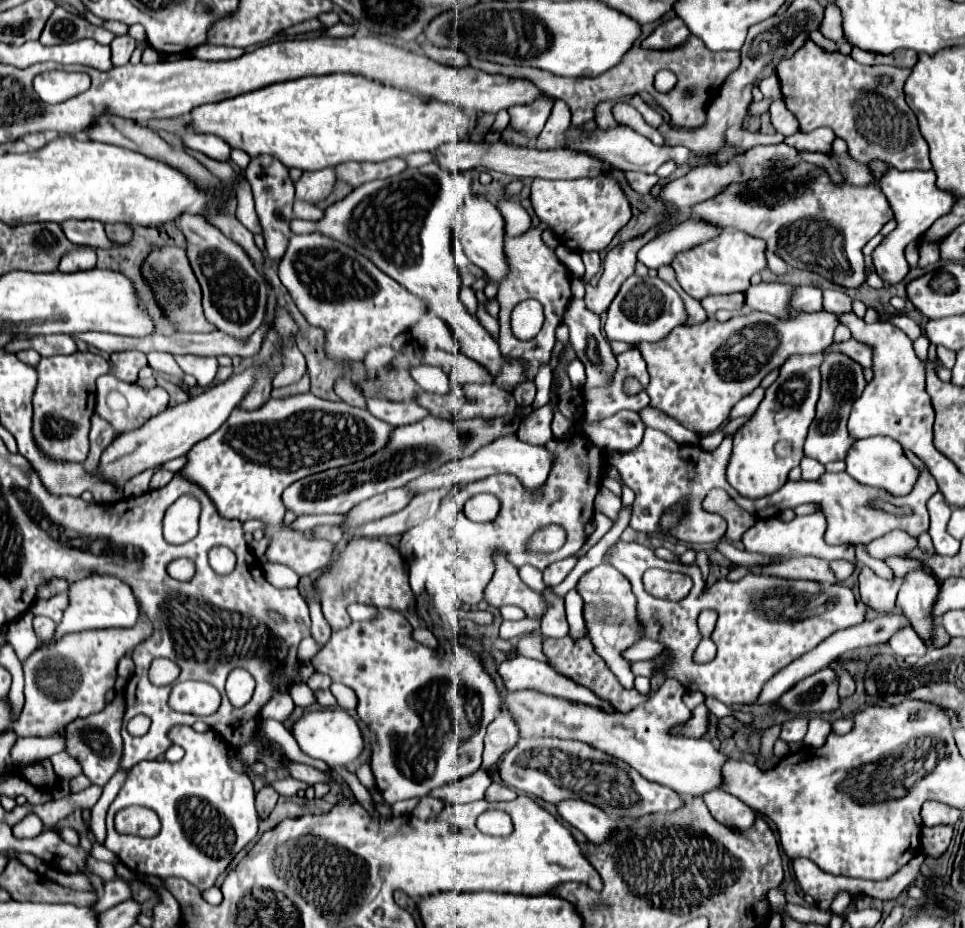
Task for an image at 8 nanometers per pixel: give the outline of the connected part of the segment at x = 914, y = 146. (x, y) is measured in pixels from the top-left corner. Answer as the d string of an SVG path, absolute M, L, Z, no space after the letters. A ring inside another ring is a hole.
M808 40L792 58L782 60L778 66L778 78L782 88L782 98L786 108L800 122L802 132L812 132L816 128L832 128L836 136L844 138L848 152L856 162L884 160L898 170L930 170L928 144L918 128L918 118L904 100L904 82L910 76L910 68L894 66L864 66L852 60L852 56L842 54L840 50L828 52L818 46L814 40ZM880 76L888 76L890 84L880 84Z

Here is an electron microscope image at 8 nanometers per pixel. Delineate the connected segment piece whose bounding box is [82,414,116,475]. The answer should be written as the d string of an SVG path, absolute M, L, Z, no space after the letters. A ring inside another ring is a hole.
M94 414L92 416L92 428L90 428L90 452L88 452L86 462L82 464L86 472L92 472L92 475L98 472L100 456L106 450L106 446L112 444L114 438L116 438L114 428L108 422L104 422L100 416Z

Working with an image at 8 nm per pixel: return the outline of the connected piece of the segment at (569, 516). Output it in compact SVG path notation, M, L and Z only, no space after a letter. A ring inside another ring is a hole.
M574 436L574 438L572 438L572 440L556 440L556 438L552 438L552 440L550 440L550 442L548 442L548 444L546 444L546 448L548 448L548 450L550 450L550 452L554 452L554 454L556 454L556 464L554 464L554 468L552 468L552 472L550 472L550 476L548 476L548 482L546 482L546 484L544 484L544 490L536 490L536 492L528 492L528 490L524 490L524 486L520 486L520 480L518 480L518 478L514 478L514 476L510 476L510 474L496 474L496 476L490 476L490 478L484 478L484 480L478 480L478 482L470 482L470 484L468 484L468 486L464 486L464 488L459 488L459 487L457 487L457 486L455 486L455 487L453 487L453 488L452 488L452 489L451 489L451 490L450 490L450 491L449 491L449 492L446 492L446 494L444 494L444 500L440 500L440 502L438 502L438 508L436 508L436 510L434 510L434 504L432 504L432 510L430 510L430 514L428 514L428 516L426 516L426 518L424 518L424 520L422 520L422 522L420 522L420 524L416 524L416 526L412 526L412 529L411 529L411 528L410 528L410 530L409 530L409 531L407 531L407 532L406 532L406 533L405 533L405 534L403 534L403 535L402 535L402 538L401 538L401 540L400 540L400 544L399 544L399 545L403 545L403 548L404 548L404 547L412 547L412 548L414 548L414 549L413 549L413 553L412 553L412 555L411 555L411 556L410 556L410 557L413 557L413 559L411 559L411 561L410 561L410 569L409 569L409 584L410 584L410 570L412 570L412 566L414 566L414 564L416 564L416 570L420 570L420 572L422 572L422 574L424 574L424 591L425 591L425 590L427 590L427 593L428 593L428 595L429 595L429 596L430 596L430 601L431 601L431 603L432 603L432 604L434 604L434 608L435 608L435 609L436 609L436 608L438 608L438 607L447 607L447 617L448 617L448 618L461 618L461 616L462 616L462 614L461 614L461 609L462 609L462 608L461 608L461 604L462 604L462 602L464 602L464 604L470 604L470 606L478 606L478 602L482 602L482 590L484 590L484 586L486 586L486 582L488 582L488 580L492 580L492 574L494 574L494 572L496 572L496 564L494 564L494 554L496 554L496 552L502 552L502 554L504 554L504 556L506 556L506 558L508 558L508 560L510 560L510 562L512 562L512 564L514 564L514 566L516 566L516 568L522 568L522 566L524 566L524 564L532 564L532 566L536 566L536 568L538 568L538 570L544 570L544 568L546 568L546 566L550 566L550 564L552 564L552 562L558 562L558 560L564 560L564 558L568 558L568 556L574 556L574 554L576 554L576 552L578 552L578 550L580 550L580 548L582 548L582 544L584 544L584 542L586 542L586 530L584 530L584 526L586 526L586 523L588 523L588 522L589 522L589 521L591 521L591 520L592 520L592 518L593 518L593 515L594 515L594 500L595 500L595 498L596 498L596 494L598 494L598 488L600 488L600 480L602 480L602 472L604 472L604 460L602 460L602 456L600 456L600 452L598 452L598 450L596 450L596 448L594 448L594 444L592 444L592 442L590 442L590 440L588 440L588 438L586 438L586 436ZM482 492L488 492L488 494L494 494L494 496L496 496L496 498L498 498L498 500L500 500L500 512L498 512L498 520L496 520L496 522L490 522L490 524L476 524L476 522L470 522L470 520L468 520L468 518L464 518L464 504L466 504L466 500L468 500L468 498L472 498L472 496L474 496L474 494L482 494ZM546 524L560 524L560 526L564 526L564 530L566 530L566 534L568 534L568 540L566 540L566 544L564 544L564 548L562 548L562 550L558 550L558 552L552 552L552 554L530 554L530 552L526 552L526 540L528 540L528 536L530 536L530 532L534 532L534 530L538 530L538 528L542 528L542 526L546 526Z

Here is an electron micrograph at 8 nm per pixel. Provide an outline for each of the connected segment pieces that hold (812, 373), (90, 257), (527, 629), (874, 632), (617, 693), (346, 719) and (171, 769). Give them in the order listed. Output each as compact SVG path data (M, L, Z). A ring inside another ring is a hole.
M800 354L788 358L788 362L780 368L776 382L766 390L766 396L752 414L750 422L740 430L740 436L734 436L726 478L728 484L742 496L760 498L772 494L776 488L784 486L788 472L800 464L804 456L804 438L816 414L816 402L820 396L822 362L822 354Z
M72 248L58 264L60 272L78 272L90 270L96 264L96 252L92 248Z
M525 618L520 621L503 620L499 636L503 639L511 639L513 637L522 637L532 632L540 632L540 619L532 620Z
M890 612L890 614L882 614L874 620L868 620L868 622L862 622L858 626L852 626L852 628L846 628L846 630L840 630L836 634L832 634L832 638L826 638L824 642L820 642L820 646L816 646L814 650L810 650L808 654L804 654L804 658L798 658L796 662L788 664L786 668L782 668L762 690L760 698L758 698L758 704L764 704L764 702L770 702L770 700L776 700L780 698L784 692L788 692L796 682L808 678L810 674L816 674L816 670L822 670L824 666L828 666L832 660L856 650L856 648L862 648L862 646L874 646L874 644L888 644L888 638L892 638L892 634L896 634L896 630L902 630L904 626L908 626L908 618L904 618L904 614L900 612Z
M566 636L566 638L546 638L546 640L544 640L544 654L550 658L550 662L554 664L554 668L556 668L558 672L562 672L564 676L572 678L574 682L578 682L578 684L590 688L590 690L592 690L594 694L598 694L600 698L610 700L612 706L614 706L616 710L620 710L620 712L628 712L628 710L640 706L642 702L646 702L648 698L652 698L652 692L650 692L650 694L640 694L640 692L636 692L634 688L632 688L632 690L622 688L620 682L616 680L616 676L614 676L614 674L608 670L608 666L604 664L604 660L596 654L596 650L594 650L590 638L584 638L584 640L580 640L580 642L574 642L574 640L568 638L568 636Z
M328 708L328 710L304 714L294 724L292 736L296 738L304 754L308 754L310 758L324 760L332 770L336 770L338 766L348 766L350 762L356 762L360 758L360 752L364 750L364 736L360 734L360 726L342 708L336 708L336 710Z
M178 726L170 730L169 738L173 743L184 748L184 758L176 764L170 762L140 762L130 772L126 782L122 784L118 796L108 808L106 816L106 828L108 836L104 846L112 850L124 866L128 866L138 876L156 876L156 878L184 878L198 890L208 890L214 886L216 878L228 868L228 864L234 860L234 856L246 848L256 836L258 836L258 824L260 816L256 810L256 792L252 786L252 780L248 774L236 774L232 772L228 764L228 750L224 746L224 740L216 736L212 730L198 734L190 726ZM126 806L146 806L154 810L160 818L160 834L154 838L138 838L138 836L120 836L114 830L114 814Z

